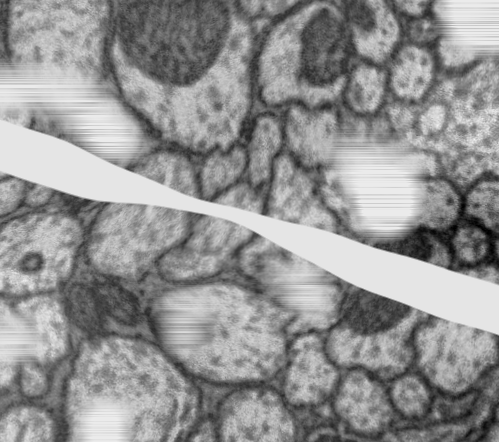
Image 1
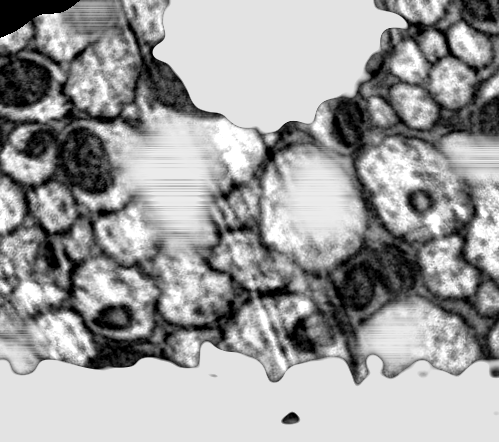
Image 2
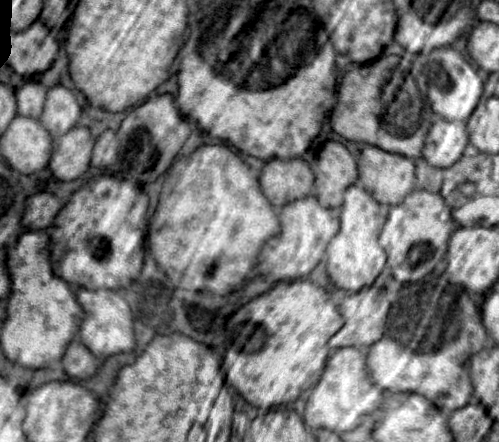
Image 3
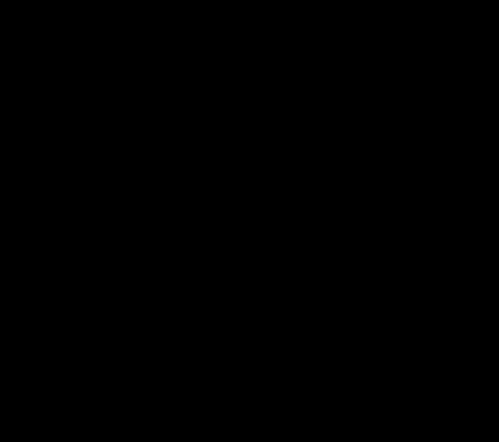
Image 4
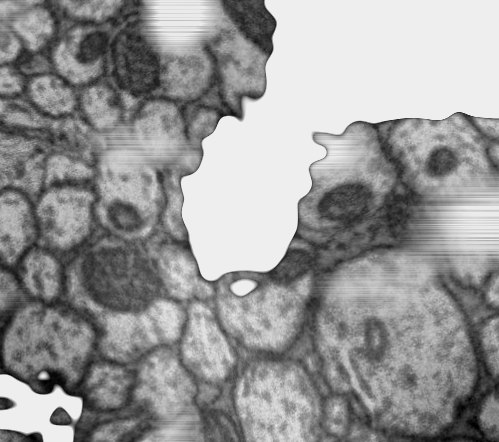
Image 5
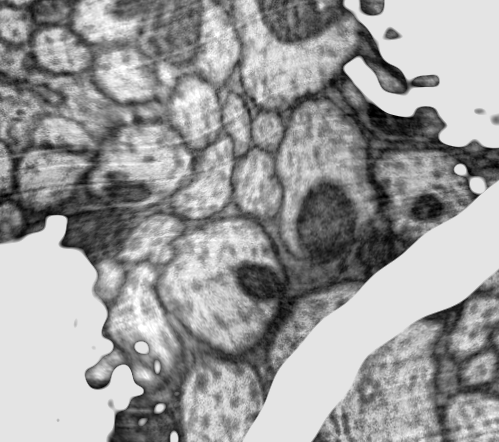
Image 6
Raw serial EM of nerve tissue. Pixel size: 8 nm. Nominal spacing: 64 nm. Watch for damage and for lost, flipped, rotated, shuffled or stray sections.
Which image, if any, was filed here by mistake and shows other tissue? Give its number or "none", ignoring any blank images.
none

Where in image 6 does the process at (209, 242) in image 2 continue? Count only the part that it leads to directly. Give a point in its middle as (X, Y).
(236, 118)

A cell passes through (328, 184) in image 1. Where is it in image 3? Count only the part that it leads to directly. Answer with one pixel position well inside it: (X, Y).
(415, 236)

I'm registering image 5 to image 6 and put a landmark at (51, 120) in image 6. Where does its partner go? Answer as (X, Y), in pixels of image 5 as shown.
(58, 160)

